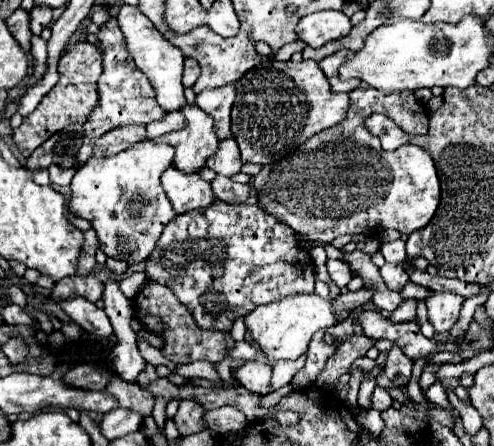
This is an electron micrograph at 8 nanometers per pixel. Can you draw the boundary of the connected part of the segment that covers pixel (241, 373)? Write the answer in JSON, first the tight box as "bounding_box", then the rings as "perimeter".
{"bounding_box":[233,358,273,394],"perimeter":[[[259,358],[259,360],[251,360],[251,362],[245,362],[245,364],[237,366],[235,372],[233,372],[233,376],[249,392],[269,394],[271,392],[271,370],[273,370],[271,364],[261,362],[261,358]]]}

